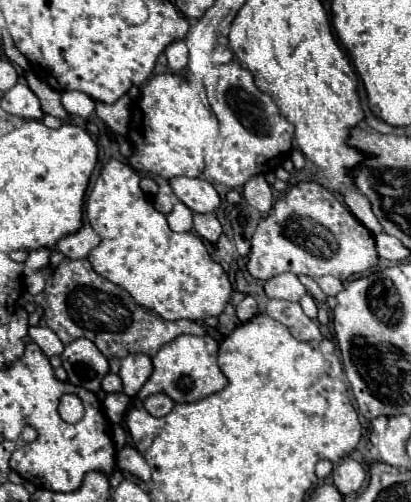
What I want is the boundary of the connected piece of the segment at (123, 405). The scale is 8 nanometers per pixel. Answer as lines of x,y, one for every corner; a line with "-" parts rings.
122,392
110,393
106,394
102,405
103,409
105,409
105,415
107,415
114,424
118,424
122,421
131,402
133,403
134,399
127,397
127,395

